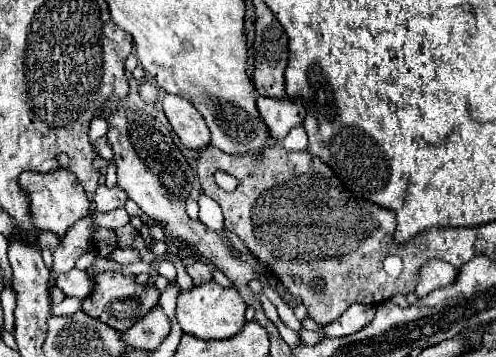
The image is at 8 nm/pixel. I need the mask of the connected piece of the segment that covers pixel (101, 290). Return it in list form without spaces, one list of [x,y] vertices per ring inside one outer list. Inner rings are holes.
[[[102,272],[96,276],[96,290],[90,298],[82,302],[82,310],[92,316],[102,320],[104,324],[116,328],[118,332],[126,332],[140,316],[146,316],[160,300],[160,290],[156,286],[146,286],[138,284],[134,276],[124,276],[122,272]]]

